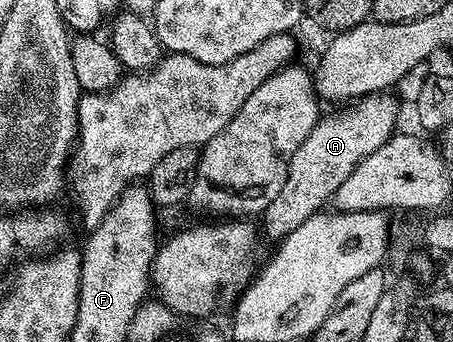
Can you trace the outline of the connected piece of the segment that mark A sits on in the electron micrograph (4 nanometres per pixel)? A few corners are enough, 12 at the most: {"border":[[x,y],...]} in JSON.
{"border":[[388,92],[322,116],[295,147],[263,233],[280,243],[332,202],[397,125]]}

